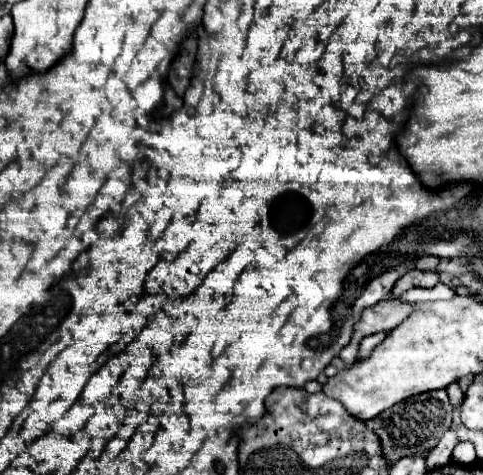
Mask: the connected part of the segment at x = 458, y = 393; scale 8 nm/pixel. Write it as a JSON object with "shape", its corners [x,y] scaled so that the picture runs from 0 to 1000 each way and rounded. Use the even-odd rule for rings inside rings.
{"shape":[[[940,806],[940,811],[928,819],[928,836],[932,836],[936,857],[940,857],[944,865],[952,865],[952,861],[957,861],[957,840],[961,840],[961,827],[957,827],[957,819],[952,819],[952,811],[948,811],[948,806]]]}

